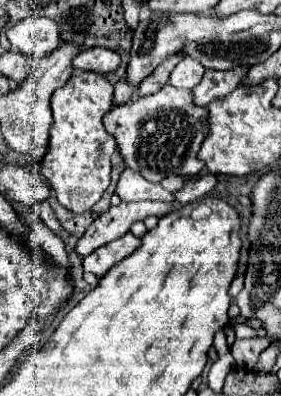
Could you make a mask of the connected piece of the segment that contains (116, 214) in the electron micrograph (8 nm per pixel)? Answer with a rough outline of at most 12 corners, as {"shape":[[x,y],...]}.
{"shape":[[176,201],[110,207],[76,245],[84,257],[126,235],[134,221],[162,217]]}

